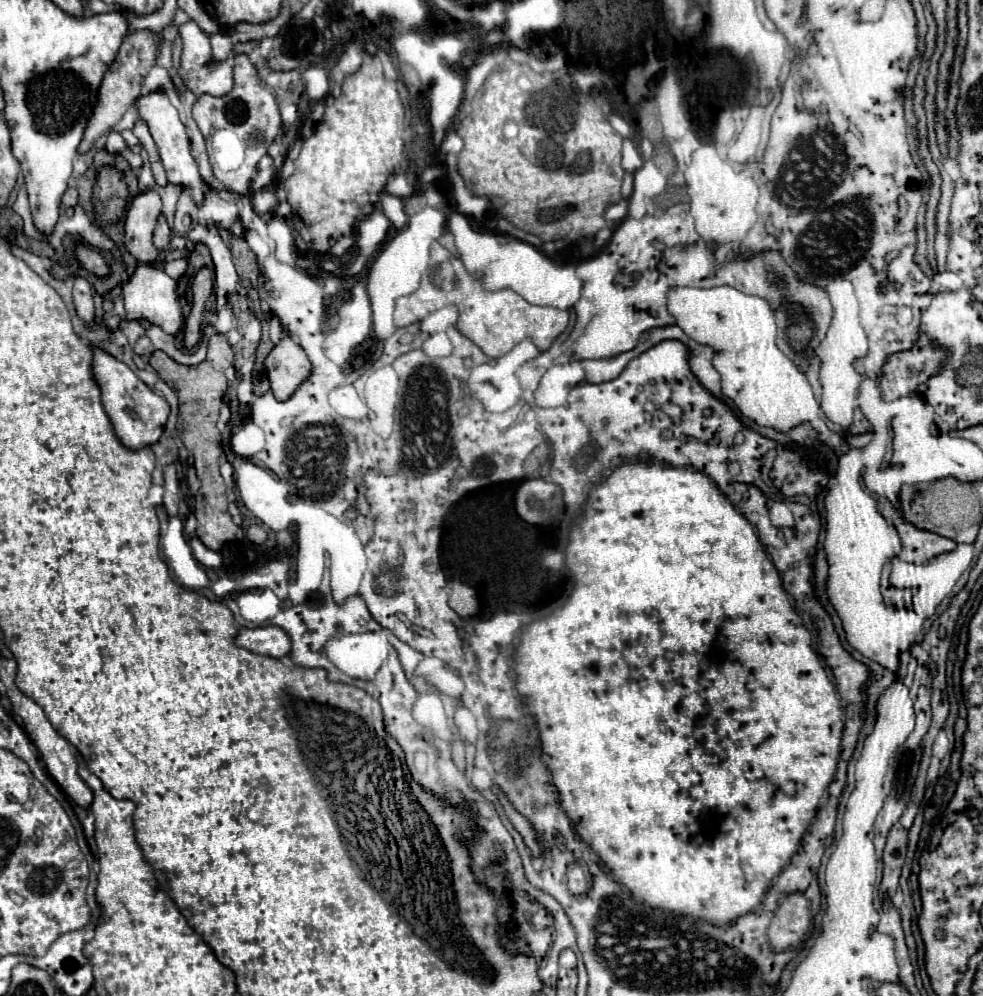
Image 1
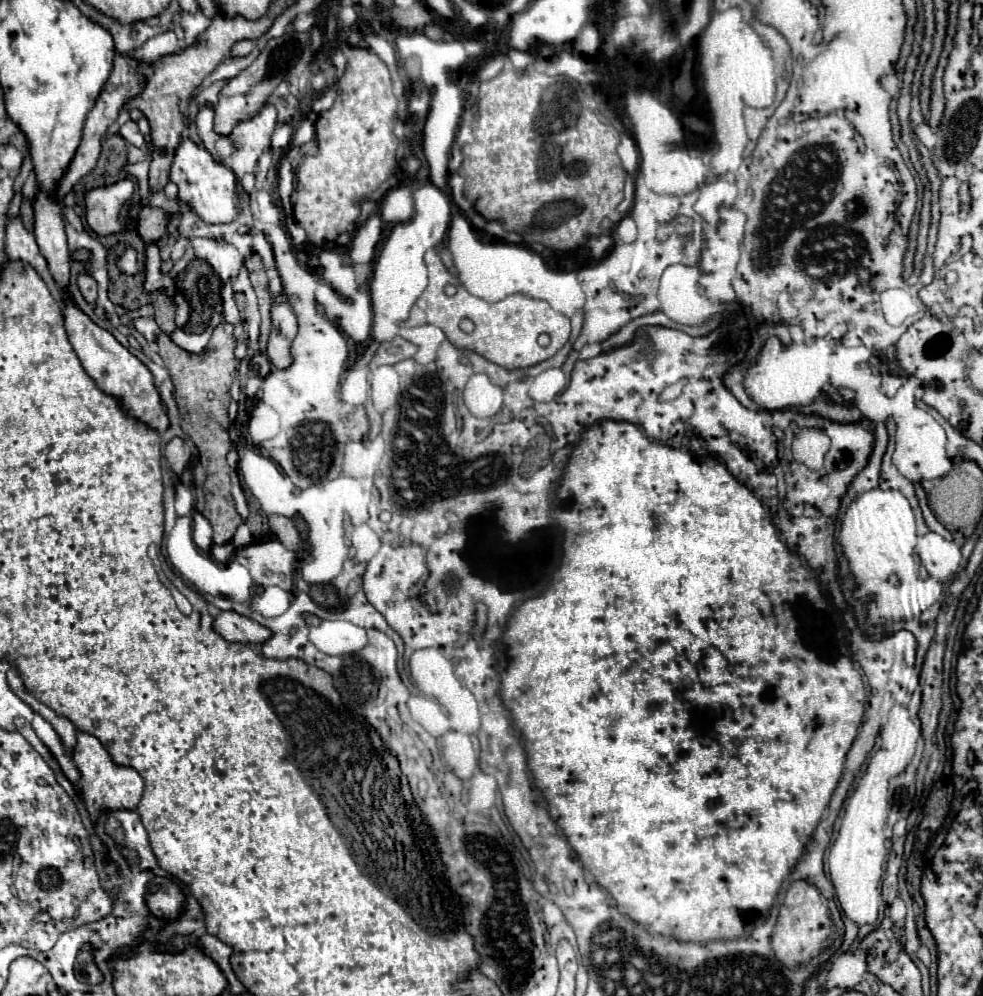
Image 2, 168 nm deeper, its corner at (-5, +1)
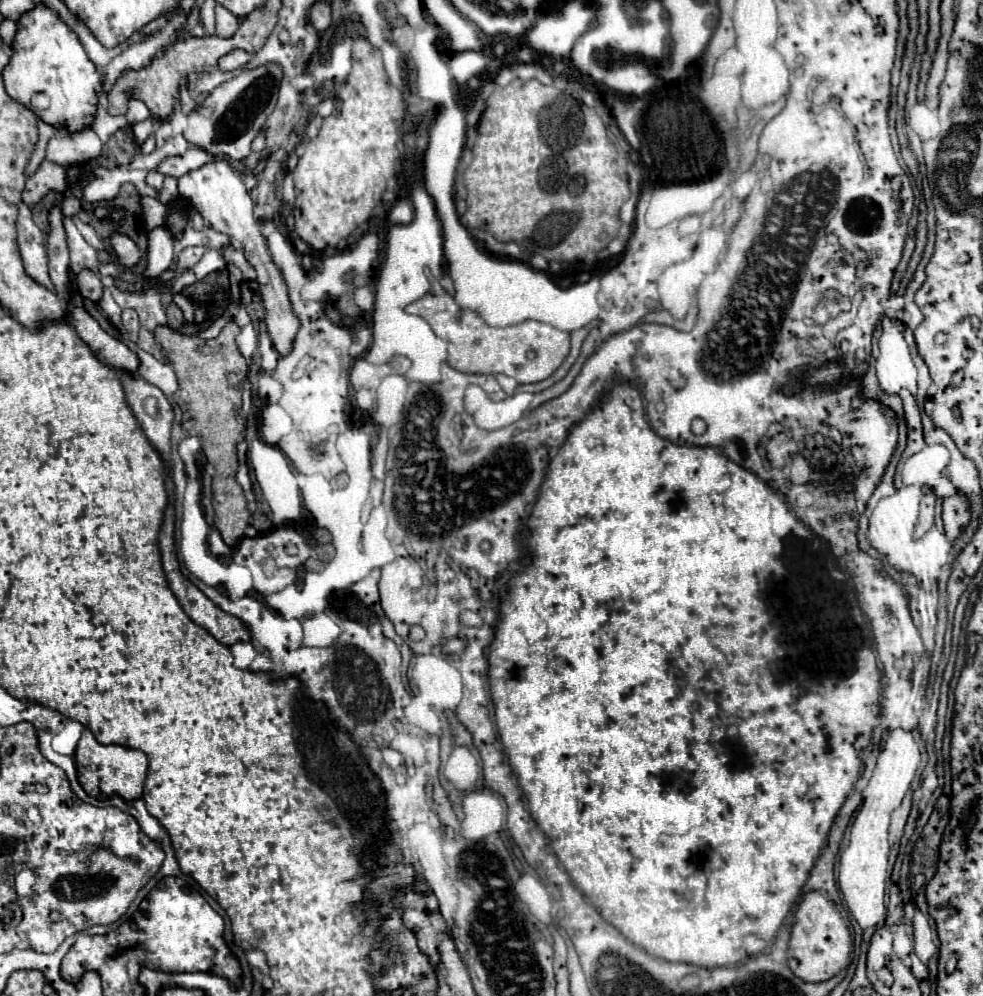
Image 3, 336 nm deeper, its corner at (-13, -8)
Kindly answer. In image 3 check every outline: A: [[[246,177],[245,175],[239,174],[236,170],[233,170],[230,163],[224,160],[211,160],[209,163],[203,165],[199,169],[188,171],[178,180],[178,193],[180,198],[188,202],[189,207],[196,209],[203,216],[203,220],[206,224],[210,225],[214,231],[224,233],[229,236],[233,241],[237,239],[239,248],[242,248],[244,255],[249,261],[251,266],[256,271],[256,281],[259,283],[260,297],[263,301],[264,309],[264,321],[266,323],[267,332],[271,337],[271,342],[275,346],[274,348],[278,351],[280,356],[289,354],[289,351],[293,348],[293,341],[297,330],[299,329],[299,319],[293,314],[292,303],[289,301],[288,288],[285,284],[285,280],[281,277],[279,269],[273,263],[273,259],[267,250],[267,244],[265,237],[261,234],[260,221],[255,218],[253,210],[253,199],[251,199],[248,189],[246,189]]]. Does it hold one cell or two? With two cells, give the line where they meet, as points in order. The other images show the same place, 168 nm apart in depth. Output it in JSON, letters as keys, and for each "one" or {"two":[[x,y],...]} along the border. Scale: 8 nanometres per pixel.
{"A":"one"}

